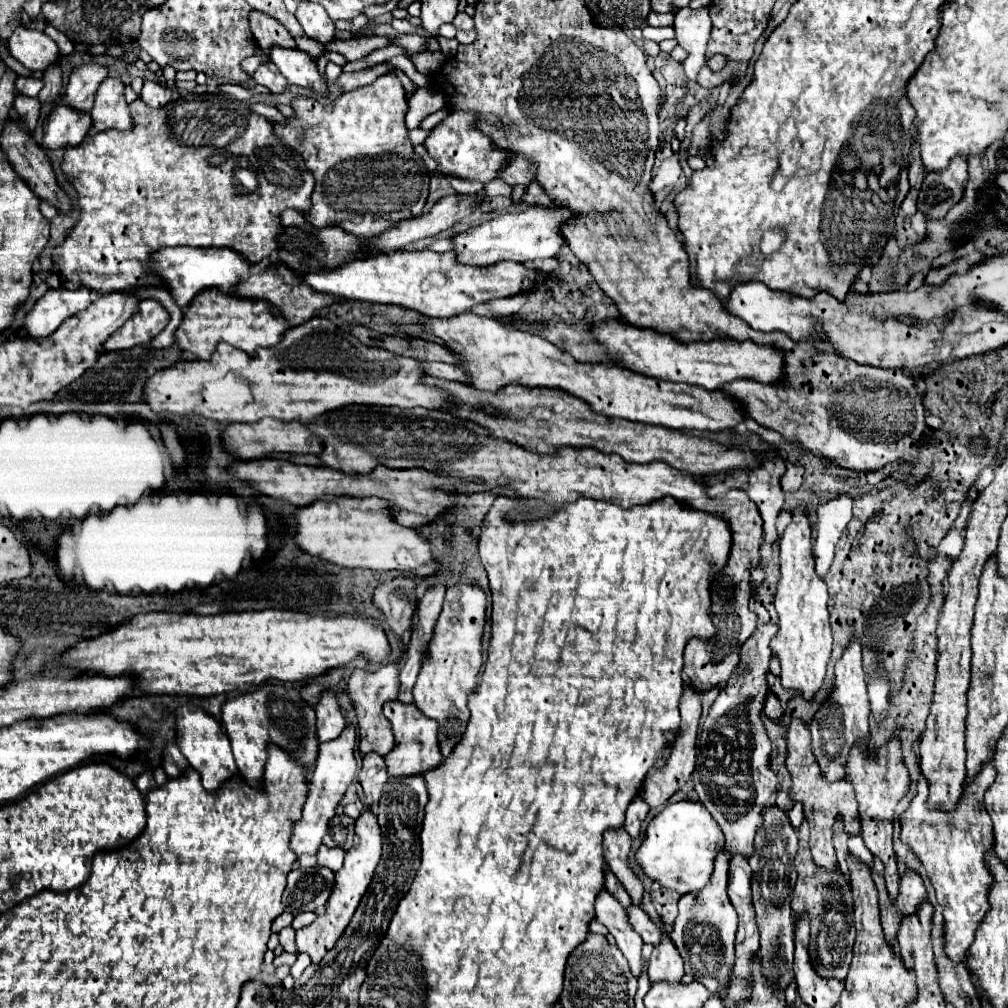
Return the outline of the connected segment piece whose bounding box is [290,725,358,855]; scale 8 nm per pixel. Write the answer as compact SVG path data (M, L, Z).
M346 725L344 731L330 743L320 743L318 759L314 765L314 771L308 777L308 797L302 807L300 821L292 823L292 839L290 845L296 851L296 855L310 853L314 855L318 845L322 843L322 837L326 835L328 821L334 817L334 809L344 797L346 789L352 785L354 777L358 773L358 761L356 761L356 731L352 725Z

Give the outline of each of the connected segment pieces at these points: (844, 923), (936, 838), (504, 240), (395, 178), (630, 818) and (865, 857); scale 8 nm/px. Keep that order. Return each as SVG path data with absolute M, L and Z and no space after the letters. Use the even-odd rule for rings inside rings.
M806 819L802 821L798 829L800 837L800 849L794 859L796 871L798 871L798 881L794 887L792 895L792 909L794 915L798 917L800 913L808 913L810 917L810 959L818 975L822 977L836 977L840 981L846 979L848 965L852 961L852 945L856 939L856 927L852 919L852 895L850 895L850 883L846 881L846 875L842 873L840 867L836 869L826 869L814 863L810 847L808 847L808 823Z
M990 759L984 763L976 779L962 789L962 795L952 811L940 811L940 807L928 807L928 779L924 775L916 781L916 795L910 807L900 817L902 841L908 843L936 889L936 899L944 909L946 929L946 955L952 961L962 961L972 945L974 933L988 911L988 885L992 873L984 863L984 851L992 845L992 821L984 809L984 793L996 779L996 767Z
M532 205L516 213L500 213L494 219L488 219L476 227L454 233L450 237L458 263L464 265L490 265L496 261L528 261L528 259L546 259L556 257L562 247L560 223L566 221L570 213L566 209L542 209Z
M386 73L366 87L342 93L332 103L324 105L322 97L296 95L290 103L294 117L288 117L286 123L274 123L274 135L302 155L316 185L322 185L322 193L316 193L322 195L322 227L340 227L356 237L366 237L382 233L402 219L418 217L428 197L430 177L424 161L414 153L408 141L408 129L404 125L408 99L400 79L394 73Z
M638 795L636 799L632 799L632 803L628 805L624 827L626 827L626 831L630 833L630 837L638 837L640 827L642 827L642 821L644 821L644 817L648 815L648 809L650 809L650 807L648 807L648 803L644 801L642 795Z
M856 833L856 835L852 835L852 837L848 839L848 849L850 849L850 853L854 853L858 859L862 859L868 867L872 865L872 853L870 853L870 849L864 845L860 833Z

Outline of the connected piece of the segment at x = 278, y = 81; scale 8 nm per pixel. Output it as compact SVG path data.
M256 43L256 57L266 57L266 61L260 63L258 71L254 73L254 81L268 87L272 93L282 93L288 87L288 81L280 75L278 67L272 63L270 55Z

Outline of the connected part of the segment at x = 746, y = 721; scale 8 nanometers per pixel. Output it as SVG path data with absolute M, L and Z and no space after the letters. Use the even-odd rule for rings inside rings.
M764 623L750 635L740 651L740 669L720 689L720 695L700 731L696 769L692 773L694 791L724 831L728 843L726 851L730 857L734 853L744 853L746 857L754 853L754 837L762 825L760 811L766 805L772 805L778 793L778 779L768 767L772 745L760 721L760 711L768 693L768 663L774 655L770 641L776 631L778 625Z

